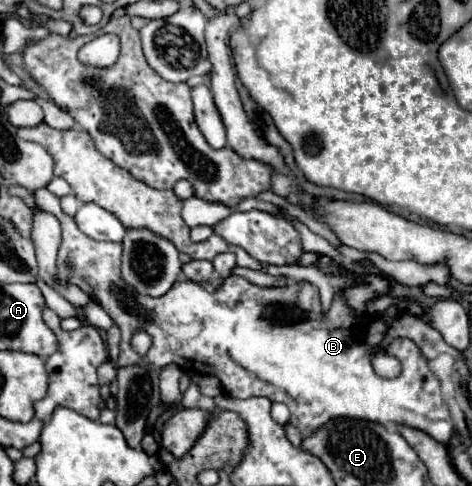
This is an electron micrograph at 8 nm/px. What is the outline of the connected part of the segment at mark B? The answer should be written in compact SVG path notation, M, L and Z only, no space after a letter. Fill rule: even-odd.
M36 189L34 197L36 197L38 207L42 211L52 213L62 225L62 245L60 245L60 253L58 253L58 281L60 283L56 285L56 289L64 291L68 281L76 283L84 293L88 293L92 299L96 299L106 309L106 313L114 319L114 323L122 331L118 367L130 367L130 365L140 363L140 367L150 365L150 367L160 369L160 367L174 363L178 367L184 367L184 371L192 373L192 375L214 375L220 379L224 391L230 397L246 399L246 397L266 395L272 401L286 403L292 413L290 423L294 427L298 427L304 437L312 435L316 429L320 429L330 419L350 417L350 419L376 421L382 425L396 423L396 425L420 429L426 435L430 435L432 439L436 439L438 443L448 447L448 443L454 435L454 425L452 425L448 403L442 399L440 381L428 369L428 359L422 355L422 351L414 345L412 339L398 337L388 345L388 353L400 359L402 373L396 379L378 377L370 365L370 355L378 349L378 345L376 347L368 345L366 321L364 321L364 325L360 325L360 317L354 315L354 311L348 307L346 299L340 293L334 295L330 309L322 311L318 289L308 281L298 281L298 283L292 283L282 289L262 289L262 287L252 285L244 277L228 277L222 283L222 287L214 293L214 299L212 299L212 295L204 295L202 287L198 287L198 283L192 283L192 281L176 283L166 295L162 295L158 299L142 297L134 289L130 289L120 277L120 245L118 243L94 241L94 239L86 237L76 227L74 219L62 213L60 199L56 195L52 195L48 189ZM212 303L220 303L220 313L212 313ZM192 323L198 323L198 327L200 327L198 337L192 337L192 339L180 337L180 325L192 325ZM138 327L144 327L154 339L148 355L144 355L144 357L140 357L140 355L136 357L136 351L128 343L132 333Z

